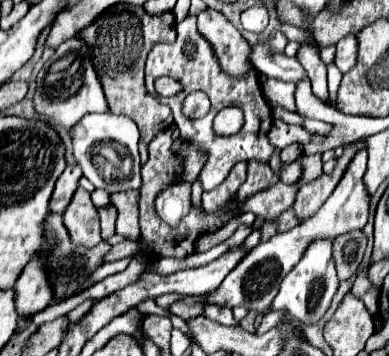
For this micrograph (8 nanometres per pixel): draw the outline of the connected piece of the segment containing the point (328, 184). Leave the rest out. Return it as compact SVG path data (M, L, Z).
M363 143L347 145L345 151L343 151L343 155L341 155L341 159L339 159L339 163L337 163L337 167L335 167L335 171L333 171L331 175L321 175L321 177L315 179L313 183L307 183L307 185L303 185L303 187L299 189L297 199L295 199L295 203L293 203L293 209L295 209L295 215L299 217L299 221L309 219L309 217L327 201L327 197L333 193L337 181L341 179L345 167L347 167L347 163L349 163L349 159L353 157L353 153L355 153L357 149L363 149L363 147L365 147Z

